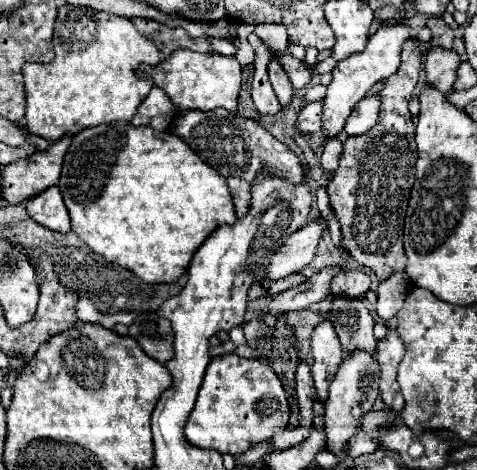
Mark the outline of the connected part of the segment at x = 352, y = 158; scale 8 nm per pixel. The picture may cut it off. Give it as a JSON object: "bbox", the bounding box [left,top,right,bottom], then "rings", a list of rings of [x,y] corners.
{"bbox":[328,18,454,280],"rings":[[[428,18],[428,20],[430,20],[432,40],[428,44],[424,44],[424,46],[418,46],[416,40],[410,40],[408,44],[404,44],[402,64],[400,64],[398,72],[392,74],[386,80],[386,88],[380,92],[382,106],[380,106],[378,124],[372,130],[368,130],[366,134],[348,136],[348,140],[344,142],[344,152],[342,152],[338,170],[334,174],[334,180],[328,184],[330,204],[334,208],[334,214],[336,214],[338,222],[340,222],[340,230],[342,230],[342,248],[360,266],[370,268],[378,276],[378,280],[386,280],[392,272],[404,270],[404,266],[406,266],[406,254],[404,254],[404,248],[402,248],[402,226],[404,226],[408,198],[410,198],[410,190],[412,190],[414,174],[416,174],[414,122],[412,122],[412,114],[408,112],[408,100],[410,100],[412,90],[414,90],[414,86],[418,82],[420,58],[422,58],[424,50],[434,48],[434,46],[452,48],[452,40],[454,40],[454,30],[450,26],[446,26],[446,22],[442,18]]]}

